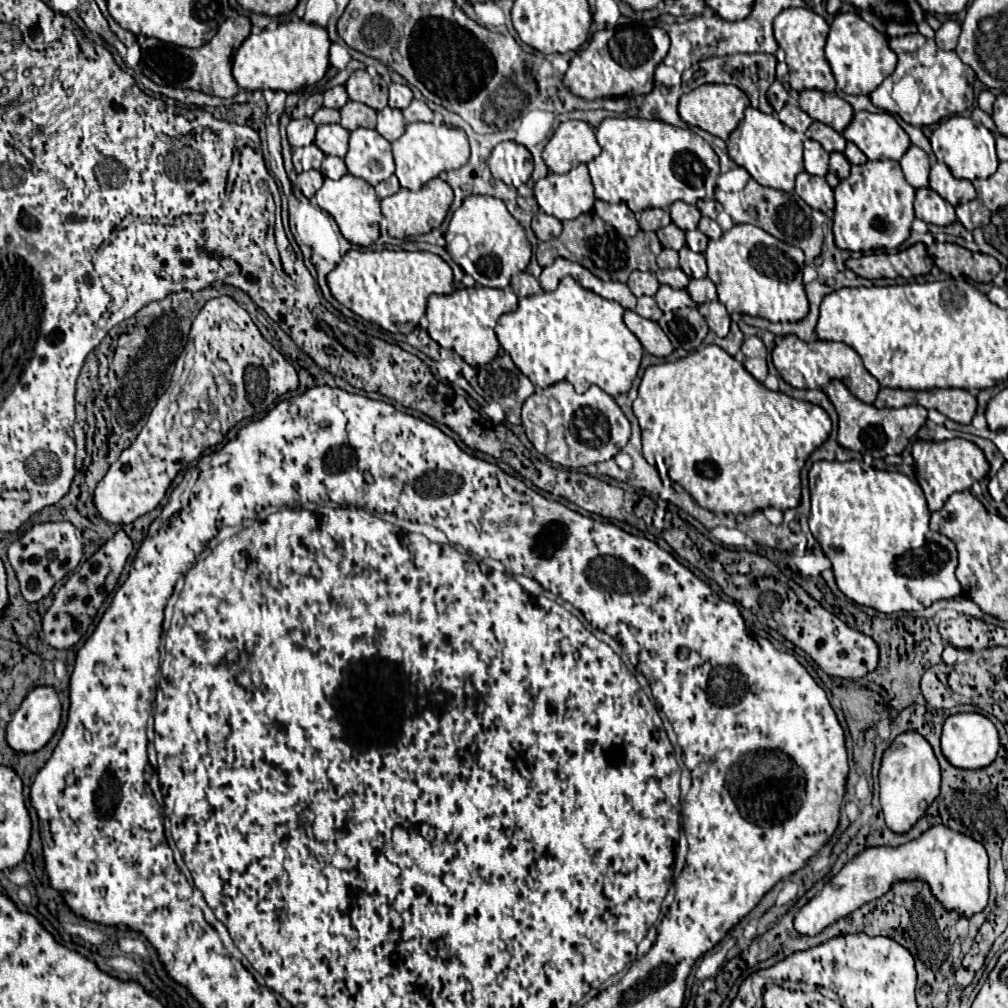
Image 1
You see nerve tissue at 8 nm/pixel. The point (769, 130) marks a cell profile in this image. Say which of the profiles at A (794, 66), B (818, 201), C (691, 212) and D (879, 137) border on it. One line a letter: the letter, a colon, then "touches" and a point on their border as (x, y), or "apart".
A: apart
B: touches (795, 179)
C: apart
D: apart

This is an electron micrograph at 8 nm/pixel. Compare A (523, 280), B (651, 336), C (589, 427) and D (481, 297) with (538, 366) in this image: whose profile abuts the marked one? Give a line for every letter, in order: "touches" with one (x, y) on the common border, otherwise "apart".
A: touches (531, 295)
B: touches (632, 332)
C: touches (575, 389)
D: touches (497, 321)

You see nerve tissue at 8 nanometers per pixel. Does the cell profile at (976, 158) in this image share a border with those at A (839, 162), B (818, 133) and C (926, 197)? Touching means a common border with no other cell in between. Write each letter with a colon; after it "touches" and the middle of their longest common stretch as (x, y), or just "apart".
A: apart
B: apart
C: apart

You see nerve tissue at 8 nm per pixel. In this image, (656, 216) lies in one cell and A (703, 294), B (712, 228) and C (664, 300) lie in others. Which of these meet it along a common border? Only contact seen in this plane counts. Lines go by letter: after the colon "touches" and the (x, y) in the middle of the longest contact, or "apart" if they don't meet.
A: apart
B: apart
C: apart

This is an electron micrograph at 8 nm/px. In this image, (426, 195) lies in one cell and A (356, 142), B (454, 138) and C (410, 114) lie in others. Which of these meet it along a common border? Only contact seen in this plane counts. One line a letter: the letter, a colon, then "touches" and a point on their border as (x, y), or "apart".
A: apart
B: touches (423, 185)
C: apart

